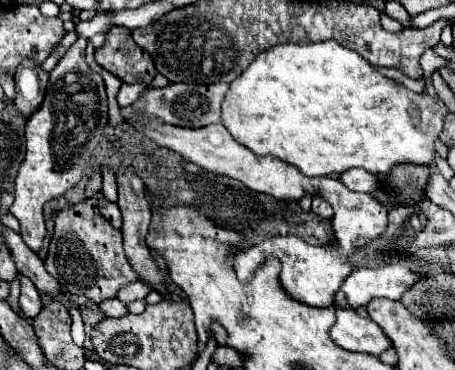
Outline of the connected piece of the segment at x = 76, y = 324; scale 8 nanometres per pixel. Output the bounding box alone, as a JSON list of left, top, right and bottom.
[68,306,86,348]

